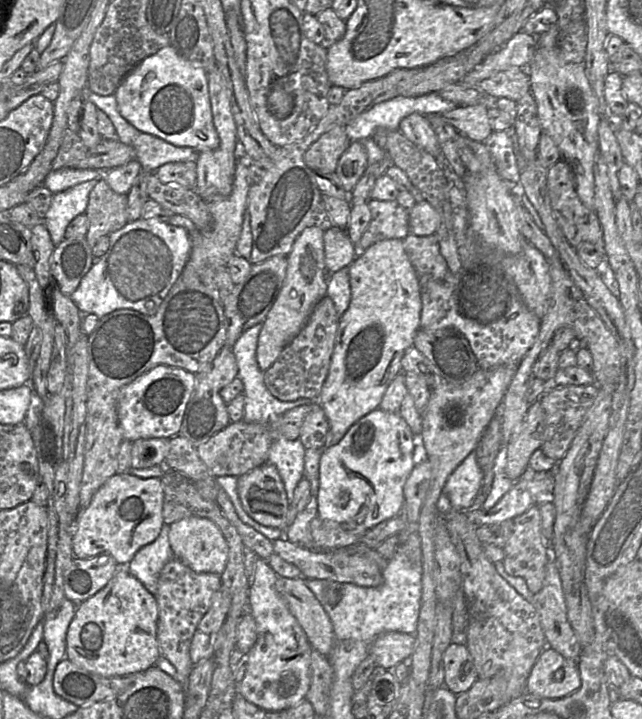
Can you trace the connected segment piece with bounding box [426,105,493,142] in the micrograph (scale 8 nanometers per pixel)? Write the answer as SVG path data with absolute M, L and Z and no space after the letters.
M486 105L457 106L451 111L426 116L439 116L443 122L453 126L469 139L484 142L493 133L487 115L489 107Z

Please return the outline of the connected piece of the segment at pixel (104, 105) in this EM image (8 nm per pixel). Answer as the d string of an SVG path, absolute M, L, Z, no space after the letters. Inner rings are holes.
M91 92L89 101L110 118L118 140L134 148L135 159L141 164L142 171L154 173L160 166L169 162L197 161L197 150L173 145L130 124L120 114L114 94L101 96Z

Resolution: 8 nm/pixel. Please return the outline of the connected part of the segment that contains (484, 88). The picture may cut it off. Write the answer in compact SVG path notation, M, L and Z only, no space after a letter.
M520 69L499 72L473 87L491 98L507 98L515 102L531 93L529 76Z

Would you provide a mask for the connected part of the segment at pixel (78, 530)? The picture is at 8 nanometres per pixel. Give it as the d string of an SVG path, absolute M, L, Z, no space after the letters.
M129 472L110 477L95 493L90 505L76 516L73 529L75 558L90 559L107 553L115 559L120 568L126 568L142 547L154 542L160 535L164 524L163 504L164 491L160 478L141 479Z

